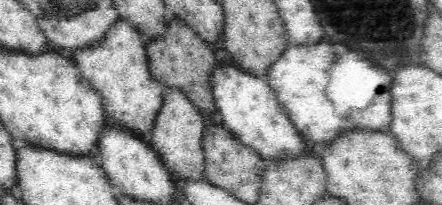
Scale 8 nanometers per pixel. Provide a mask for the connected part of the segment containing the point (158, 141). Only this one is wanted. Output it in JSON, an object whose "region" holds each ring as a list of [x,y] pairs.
{"region":[[[164,87],[161,107],[159,107],[155,123],[151,127],[149,147],[158,154],[161,163],[169,169],[179,183],[186,179],[204,180],[201,140],[206,122],[205,117],[179,88]]]}

